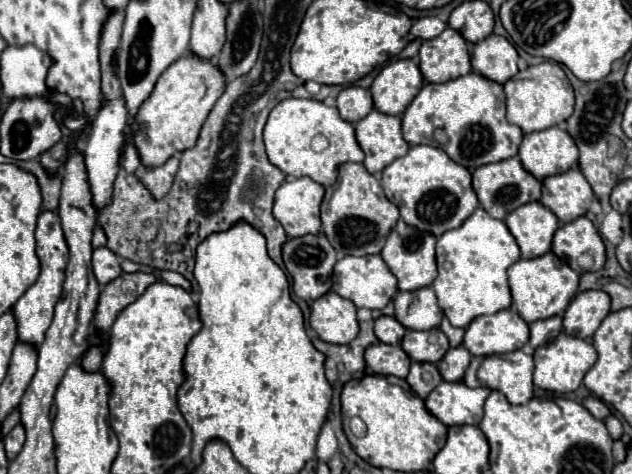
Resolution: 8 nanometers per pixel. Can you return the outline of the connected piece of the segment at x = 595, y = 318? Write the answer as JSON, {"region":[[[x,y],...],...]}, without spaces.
{"region":[[[586,290],[574,296],[564,312],[564,332],[582,340],[592,340],[602,320],[610,314],[610,296],[598,290]]]}

